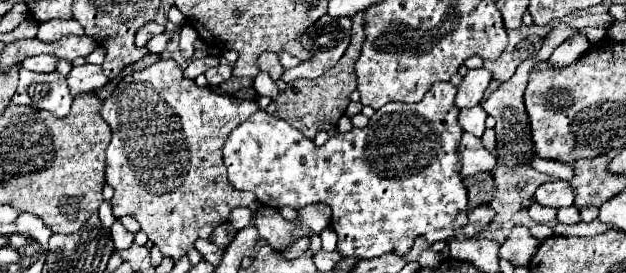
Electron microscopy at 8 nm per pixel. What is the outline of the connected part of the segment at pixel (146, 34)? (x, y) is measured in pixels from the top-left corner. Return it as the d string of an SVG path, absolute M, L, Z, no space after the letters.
M149 21L149 23L145 23L137 33L135 33L135 47L143 47L153 35L157 35L157 33L163 33L163 25L157 25L157 23L153 23L153 21Z

